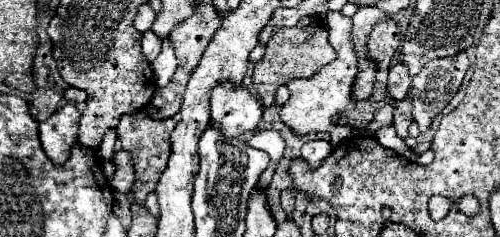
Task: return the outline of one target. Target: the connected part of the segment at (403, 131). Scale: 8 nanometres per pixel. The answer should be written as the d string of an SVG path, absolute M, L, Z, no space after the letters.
M396 100L394 112L394 126L400 138L408 136L408 124L412 122L412 100Z

